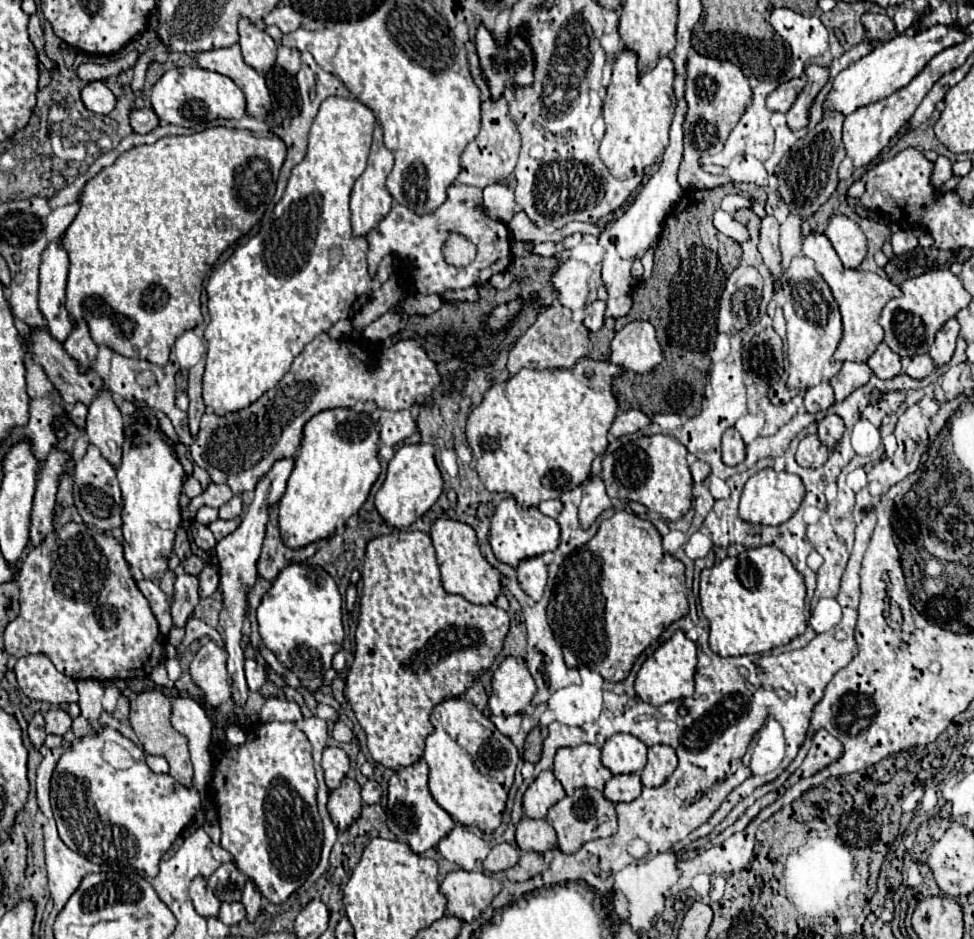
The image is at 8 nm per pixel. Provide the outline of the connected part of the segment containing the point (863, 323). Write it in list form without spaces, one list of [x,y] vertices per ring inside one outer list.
[[[808,235],[804,239],[802,251],[806,257],[810,257],[814,261],[818,273],[830,285],[832,295],[840,307],[840,315],[842,315],[842,323],[844,323],[844,337],[842,337],[842,341],[834,353],[834,359],[836,361],[858,361],[858,363],[868,361],[868,357],[874,353],[874,349],[884,339],[884,331],[876,323],[880,317],[880,311],[888,299],[900,297],[902,291],[886,277],[878,277],[876,273],[862,271],[862,269],[842,267],[840,259],[838,259],[836,251],[832,249],[826,235]]]

